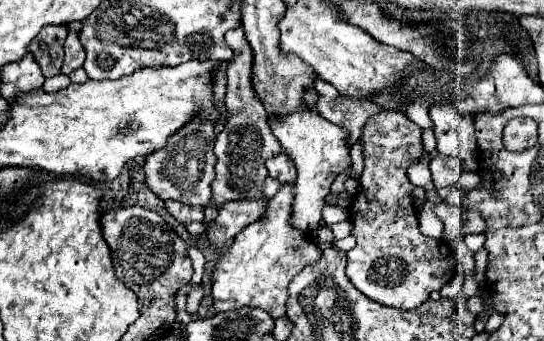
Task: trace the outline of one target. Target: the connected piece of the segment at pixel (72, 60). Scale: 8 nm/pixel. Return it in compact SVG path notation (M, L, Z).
M75 21L75 23L69 23L69 37L65 41L65 59L63 59L63 65L61 65L61 73L63 75L69 75L71 71L79 69L85 61L85 51L77 39L77 31L81 29L81 23Z

